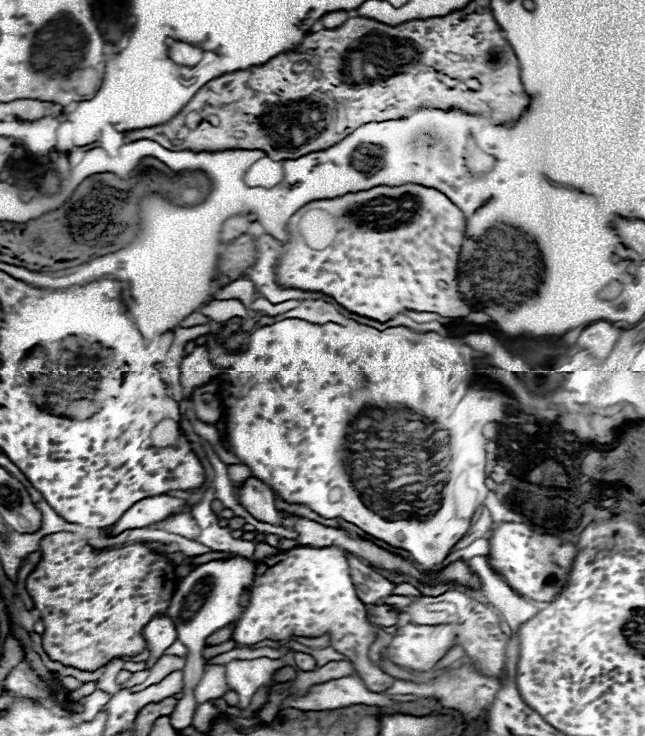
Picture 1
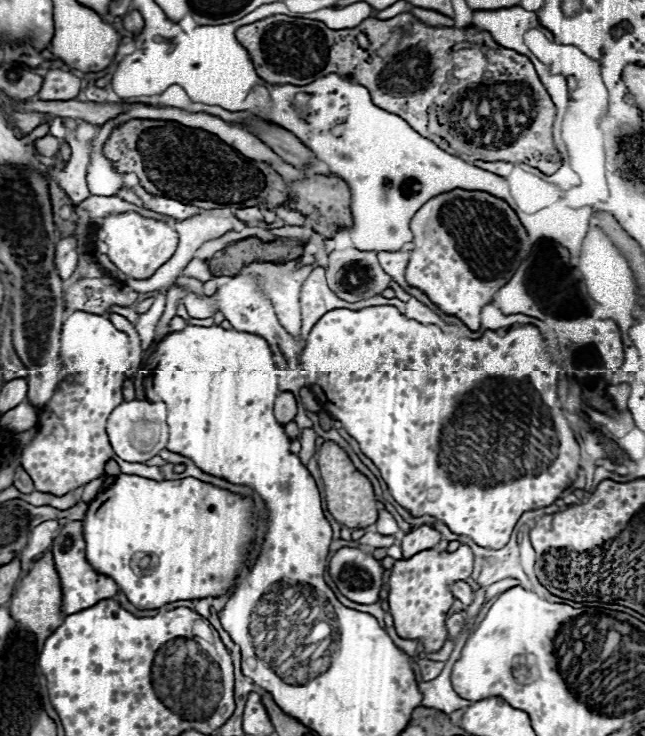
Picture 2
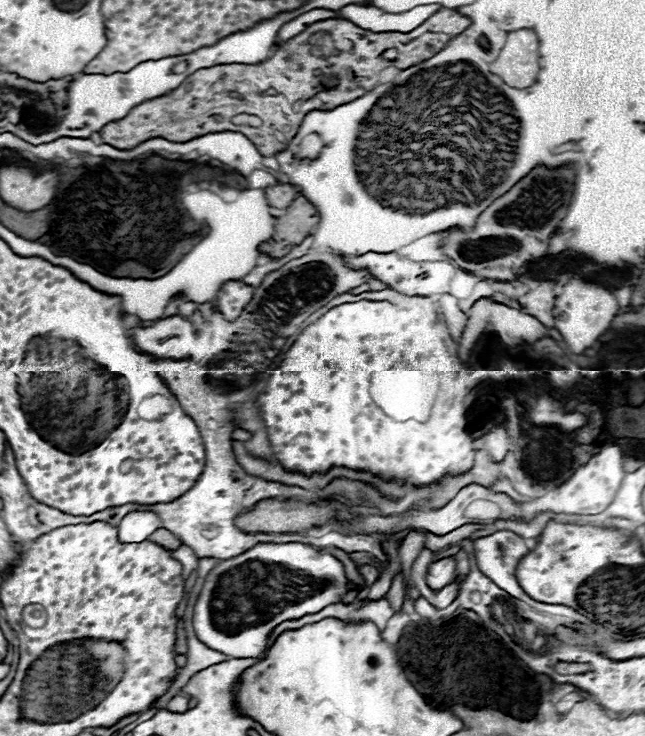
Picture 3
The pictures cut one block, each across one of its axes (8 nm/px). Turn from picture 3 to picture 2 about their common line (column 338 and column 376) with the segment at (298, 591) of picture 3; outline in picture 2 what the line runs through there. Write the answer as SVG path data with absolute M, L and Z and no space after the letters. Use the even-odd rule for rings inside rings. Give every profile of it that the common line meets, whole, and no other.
M340 548L330 558L328 574L348 600L358 604L378 602L384 568L370 554L358 548Z

